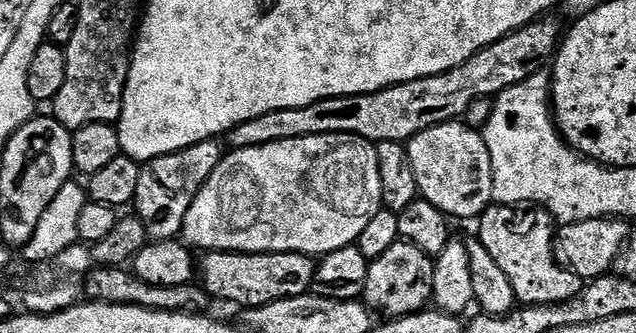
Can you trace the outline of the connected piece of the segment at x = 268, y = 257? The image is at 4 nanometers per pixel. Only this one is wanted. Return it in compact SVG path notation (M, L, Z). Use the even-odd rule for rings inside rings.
M210 251L200 261L200 285L211 298L231 301L246 309L258 309L280 299L311 292L315 258L307 253L224 253Z

